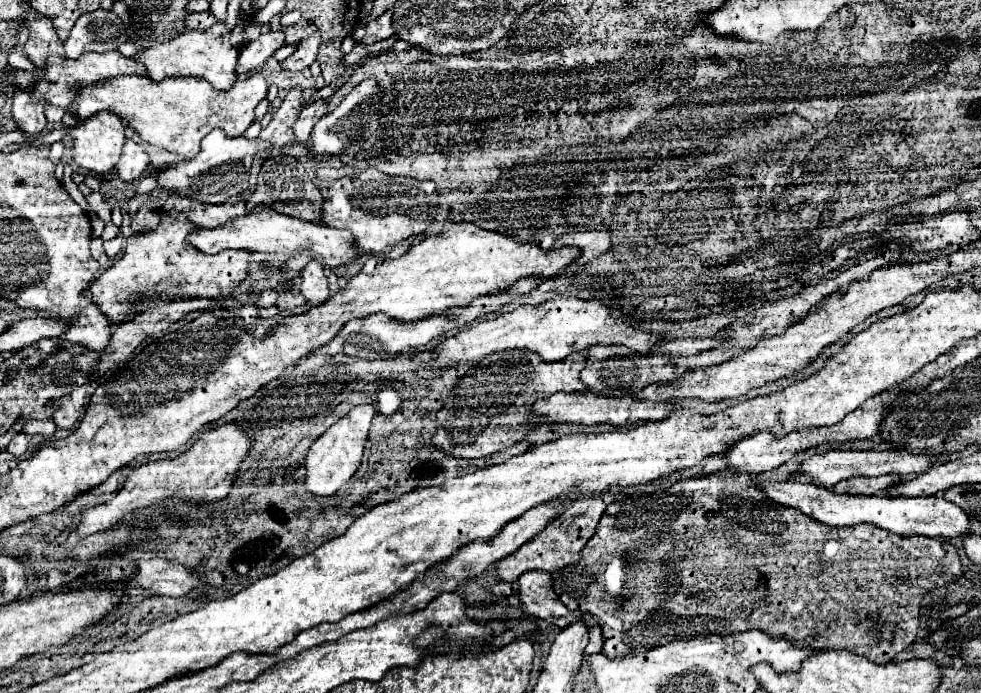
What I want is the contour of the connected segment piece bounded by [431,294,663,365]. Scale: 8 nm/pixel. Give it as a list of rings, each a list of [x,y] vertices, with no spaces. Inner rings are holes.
[[[556,294],[541,305],[521,305],[511,313],[497,315],[495,319],[481,321],[471,329],[463,329],[459,335],[445,339],[431,359],[447,365],[449,361],[477,361],[485,355],[505,349],[525,349],[539,353],[545,361],[561,361],[569,353],[583,351],[591,345],[625,345],[633,353],[651,355],[663,337],[653,331],[641,331],[629,327],[623,319],[615,319],[611,309],[603,301],[583,301],[575,296]],[[567,305],[573,305],[573,313],[567,313]]]

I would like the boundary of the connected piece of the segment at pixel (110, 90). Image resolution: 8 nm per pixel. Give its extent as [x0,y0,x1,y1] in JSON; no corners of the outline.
[71,73,269,157]

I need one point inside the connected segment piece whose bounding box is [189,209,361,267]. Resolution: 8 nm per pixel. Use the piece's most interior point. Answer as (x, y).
(267, 231)

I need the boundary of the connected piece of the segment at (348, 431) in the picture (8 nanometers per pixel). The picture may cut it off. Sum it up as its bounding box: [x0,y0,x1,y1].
[305,405,375,497]

